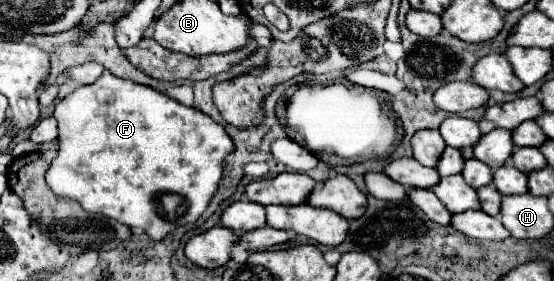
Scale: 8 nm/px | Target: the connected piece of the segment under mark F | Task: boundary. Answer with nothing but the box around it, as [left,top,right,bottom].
[46,70,234,240]

